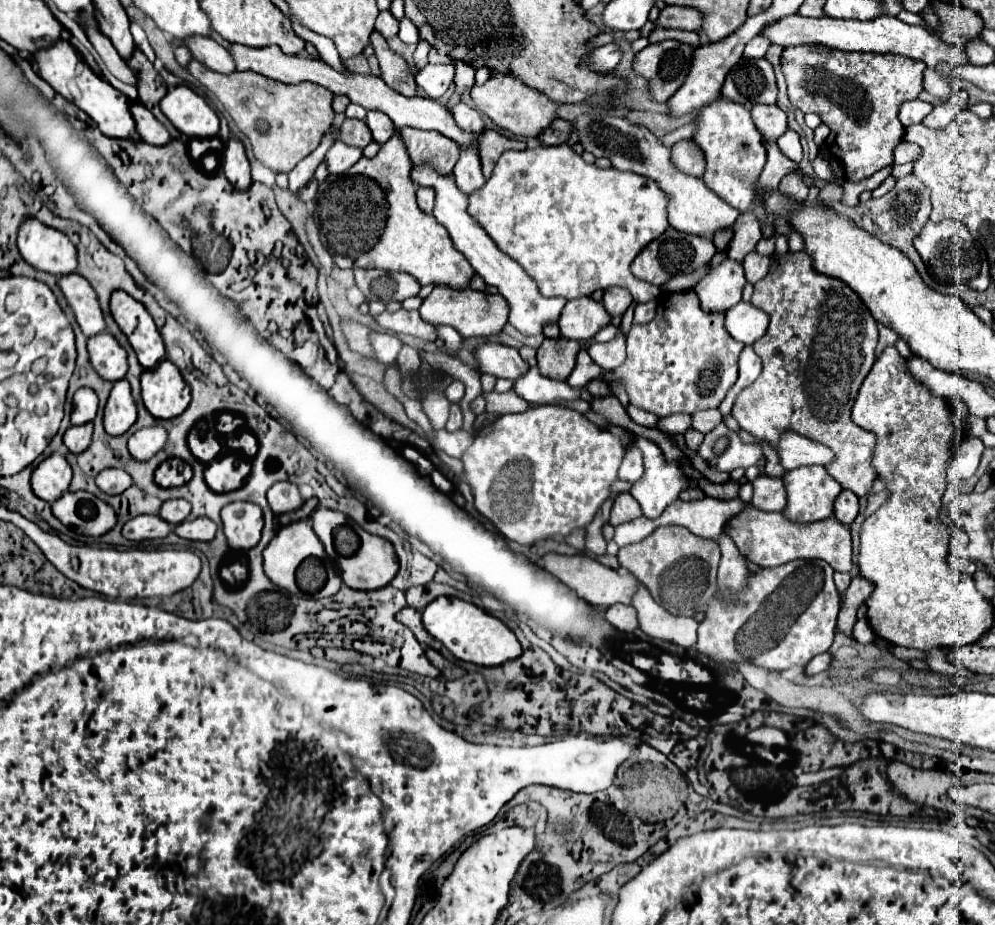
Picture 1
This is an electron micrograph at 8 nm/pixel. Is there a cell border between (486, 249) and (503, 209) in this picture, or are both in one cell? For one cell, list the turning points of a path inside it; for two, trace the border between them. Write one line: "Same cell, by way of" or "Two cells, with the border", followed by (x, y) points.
Two cells, with the border (467, 195), (467, 213), (485, 230), (485, 233), (491, 237), (506, 256), (511, 257), (513, 261), (517, 261), (522, 267)

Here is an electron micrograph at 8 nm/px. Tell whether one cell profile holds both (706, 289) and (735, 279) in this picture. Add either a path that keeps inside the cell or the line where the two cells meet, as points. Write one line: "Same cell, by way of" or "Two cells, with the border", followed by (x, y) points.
Same cell, by way of (721, 283)

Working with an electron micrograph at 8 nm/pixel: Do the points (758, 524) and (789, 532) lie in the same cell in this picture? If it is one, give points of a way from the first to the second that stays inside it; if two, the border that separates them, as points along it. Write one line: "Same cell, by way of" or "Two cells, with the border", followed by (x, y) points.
Same cell, by way of (773, 529)

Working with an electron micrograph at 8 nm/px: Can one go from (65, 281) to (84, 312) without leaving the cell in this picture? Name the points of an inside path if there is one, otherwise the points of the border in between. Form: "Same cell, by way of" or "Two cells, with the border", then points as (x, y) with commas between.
Same cell, by way of (81, 307)

